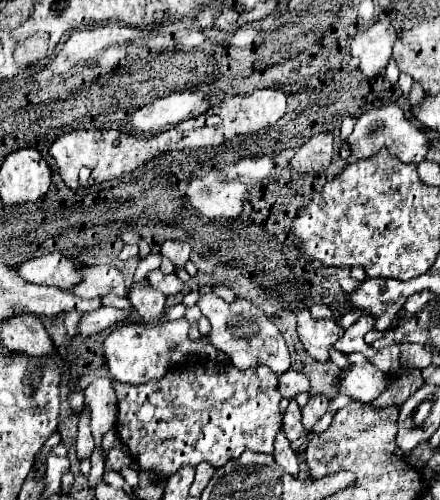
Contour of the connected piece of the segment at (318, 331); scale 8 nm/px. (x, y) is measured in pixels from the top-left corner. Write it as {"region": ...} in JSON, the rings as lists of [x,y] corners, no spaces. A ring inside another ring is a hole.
{"region":[[[301,310],[297,314],[297,332],[299,332],[299,338],[305,346],[305,350],[319,362],[329,362],[329,348],[343,336],[343,328],[335,322],[335,320],[313,320],[309,310]]]}

